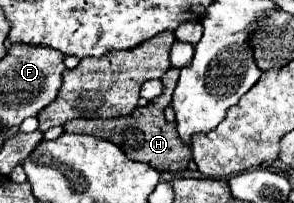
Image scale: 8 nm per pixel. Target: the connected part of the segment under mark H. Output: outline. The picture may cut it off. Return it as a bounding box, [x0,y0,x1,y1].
[63,67,191,173]

